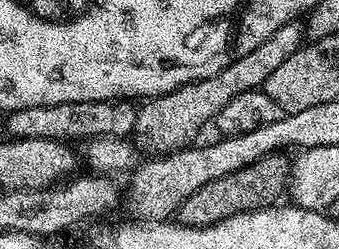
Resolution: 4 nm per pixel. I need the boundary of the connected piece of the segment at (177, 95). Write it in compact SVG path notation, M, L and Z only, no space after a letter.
M296 20L277 28L265 44L253 48L245 56L233 60L229 68L225 68L217 76L209 76L205 80L197 80L185 84L168 94L162 94L159 98L144 101L138 107L139 115L135 125L138 137L143 137L155 152L174 152L185 150L196 141L195 138L208 125L214 123L215 117L233 100L233 96L241 96L241 92L249 92L262 87L265 80L293 56L305 44L305 26L302 21Z

